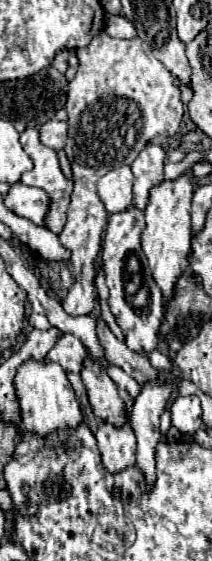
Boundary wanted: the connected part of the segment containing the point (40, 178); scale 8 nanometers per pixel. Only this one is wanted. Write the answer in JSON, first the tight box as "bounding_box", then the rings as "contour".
{"bounding_box":[21,128,73,234],"contour":[[[27,128],[21,134],[21,144],[23,150],[29,154],[33,160],[35,168],[31,172],[25,172],[21,176],[21,184],[27,186],[37,186],[49,194],[49,210],[45,218],[45,226],[59,234],[67,222],[67,206],[69,206],[69,196],[73,192],[73,180],[65,178],[55,150],[43,146],[39,142],[39,130],[37,128]]]}

